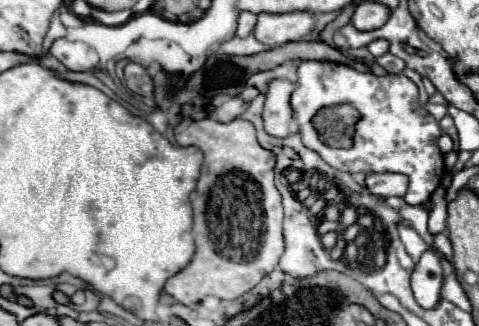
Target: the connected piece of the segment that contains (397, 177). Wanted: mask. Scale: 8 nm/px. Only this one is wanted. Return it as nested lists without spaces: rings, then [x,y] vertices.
[[[367,174],[365,188],[373,196],[403,196],[403,176],[401,174]]]

